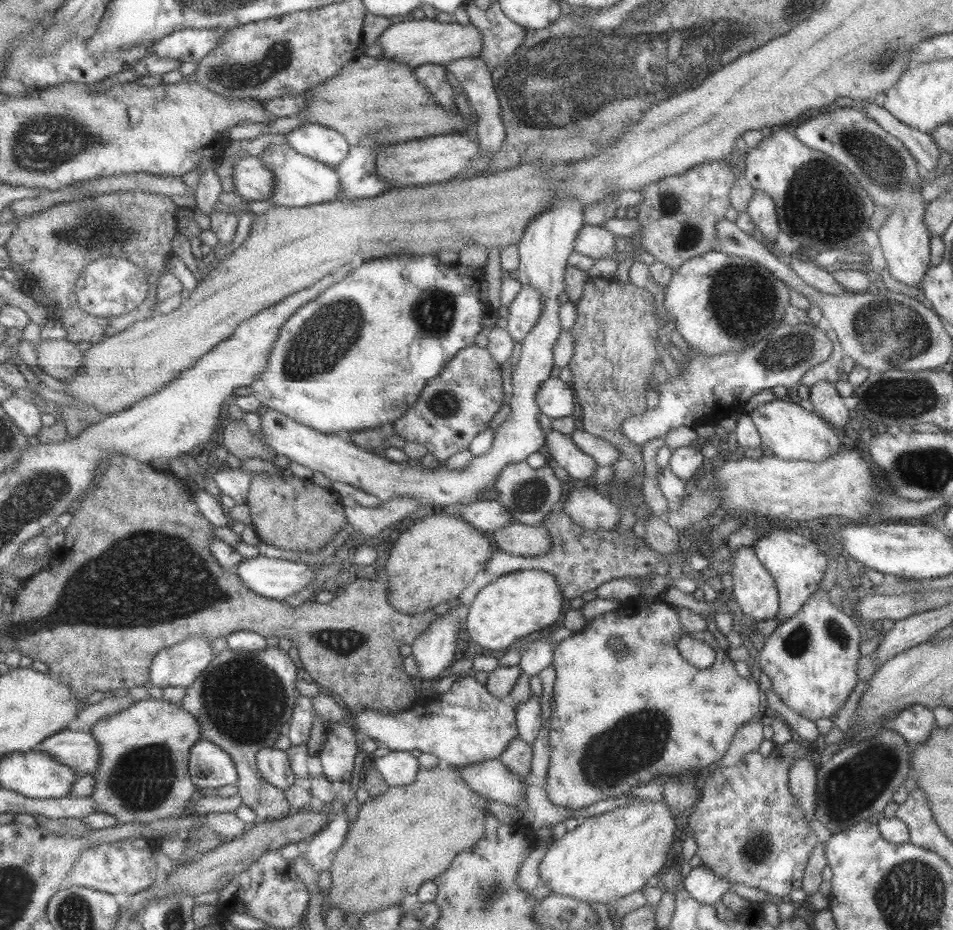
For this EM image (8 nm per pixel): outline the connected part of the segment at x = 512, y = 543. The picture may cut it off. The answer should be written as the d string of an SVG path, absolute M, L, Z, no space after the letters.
M511 521L503 528L490 532L490 536L495 546L503 552L517 556L542 555L550 545L548 530L542 522L527 526Z

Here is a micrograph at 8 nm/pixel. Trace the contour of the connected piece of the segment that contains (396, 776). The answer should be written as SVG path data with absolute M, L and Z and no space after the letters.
M391 750L388 754L375 759L383 778L390 786L409 786L418 777L422 766L411 751Z

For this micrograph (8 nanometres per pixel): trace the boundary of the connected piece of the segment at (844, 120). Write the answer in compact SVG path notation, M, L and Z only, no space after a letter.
M856 105L817 114L799 124L791 133L807 148L822 152L842 164L865 188L873 206L888 211L885 222L877 230L886 263L882 274L907 284L911 292L919 293L923 277L931 268L931 234L923 225L923 212L927 205L920 196L923 184L919 183L919 170L911 153Z

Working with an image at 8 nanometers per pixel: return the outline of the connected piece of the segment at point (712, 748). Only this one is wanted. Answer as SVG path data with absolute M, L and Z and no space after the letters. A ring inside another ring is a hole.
M629 598L619 604L614 611L604 612L596 616L593 620L588 621L581 630L572 632L568 637L561 640L557 645L552 647L551 666L555 669L555 683L553 686L553 704L552 714L549 718L548 743L550 744L549 760L547 772L545 773L544 786L545 795L551 804L561 809L577 810L585 808L599 800L614 798L629 793L634 787L643 785L647 781L655 781L656 776L660 779L666 777L681 777L684 775L696 775L702 771L706 771L724 755L735 732L748 723L756 714L761 712L761 702L759 702L758 684L754 683L750 677L742 678L736 674L734 662L729 660L725 650L719 647L718 642L713 638L713 634L705 628L703 631L684 632L680 628L677 613L671 604L665 603L663 600L644 598ZM618 636L625 644L623 653L613 653L608 647L608 638ZM681 636L693 636L697 640L708 644L715 653L715 660L709 668L705 670L697 670L693 664L689 664L677 648L677 641Z

